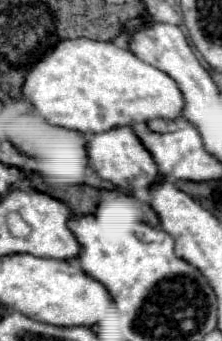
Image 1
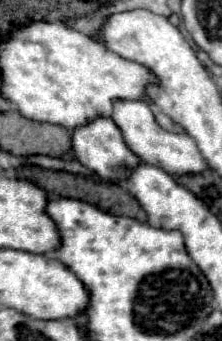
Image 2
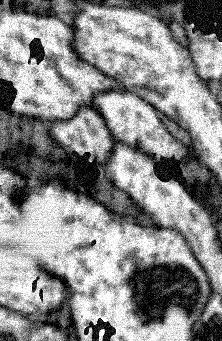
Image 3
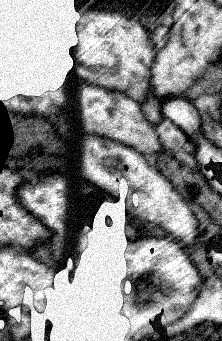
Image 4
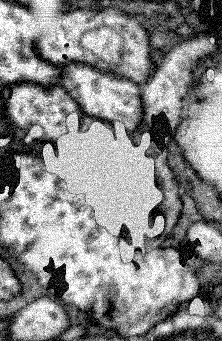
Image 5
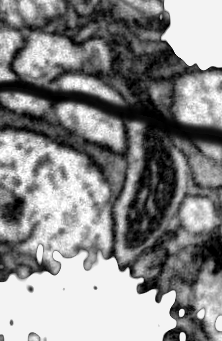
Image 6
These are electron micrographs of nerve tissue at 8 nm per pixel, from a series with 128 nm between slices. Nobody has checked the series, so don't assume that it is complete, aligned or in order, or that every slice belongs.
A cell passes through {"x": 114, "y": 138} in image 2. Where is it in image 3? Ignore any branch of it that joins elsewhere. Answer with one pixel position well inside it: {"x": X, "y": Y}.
{"x": 86, "y": 139}

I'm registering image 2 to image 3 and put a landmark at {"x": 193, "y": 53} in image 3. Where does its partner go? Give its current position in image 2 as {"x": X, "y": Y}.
{"x": 193, "y": 53}

